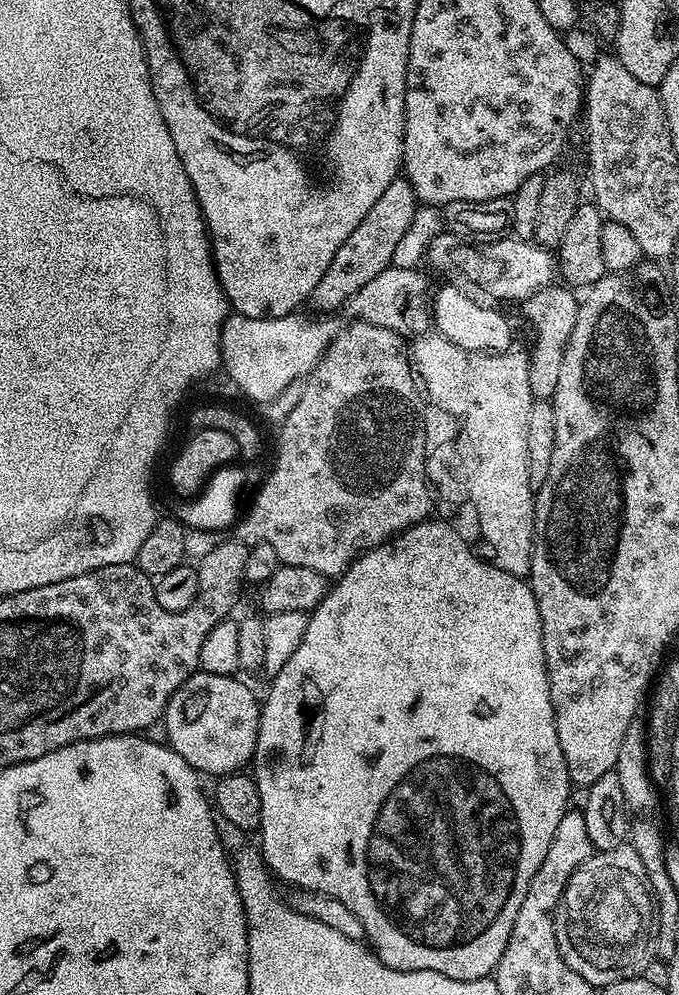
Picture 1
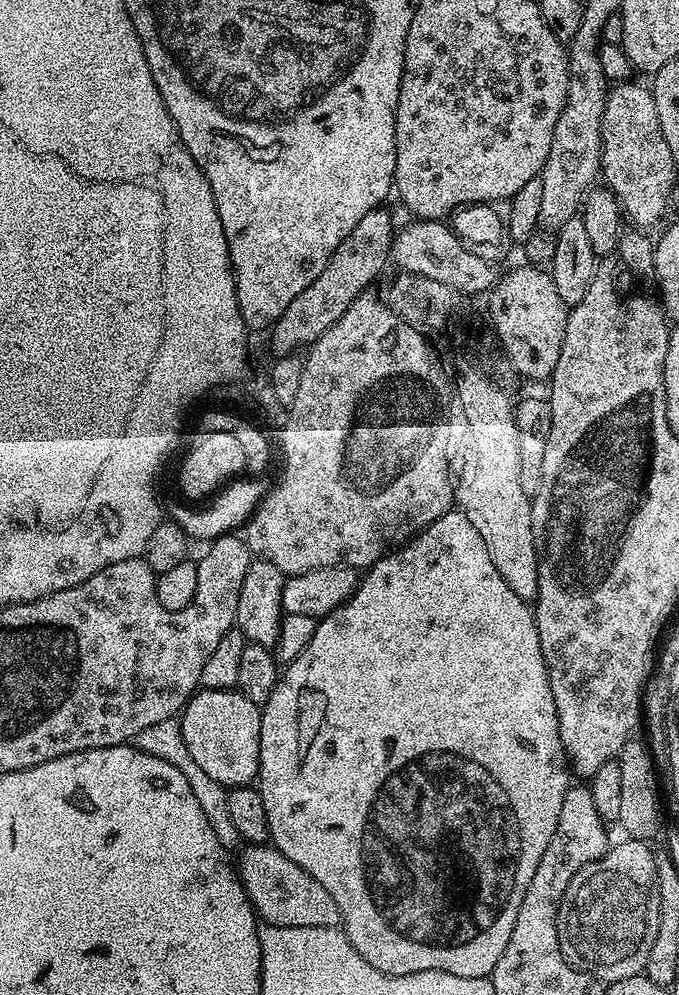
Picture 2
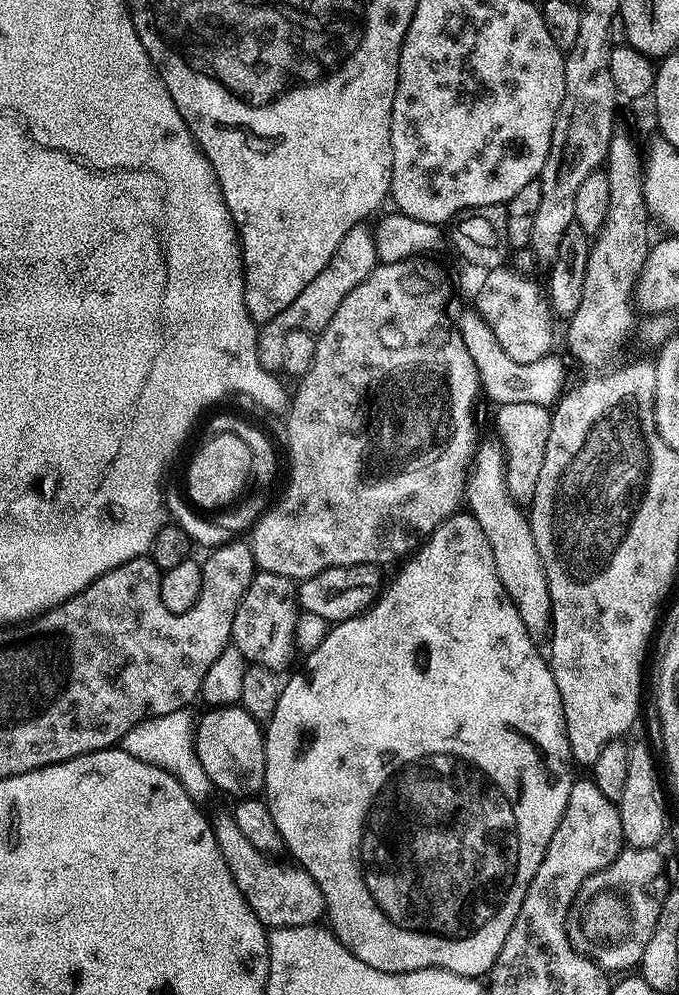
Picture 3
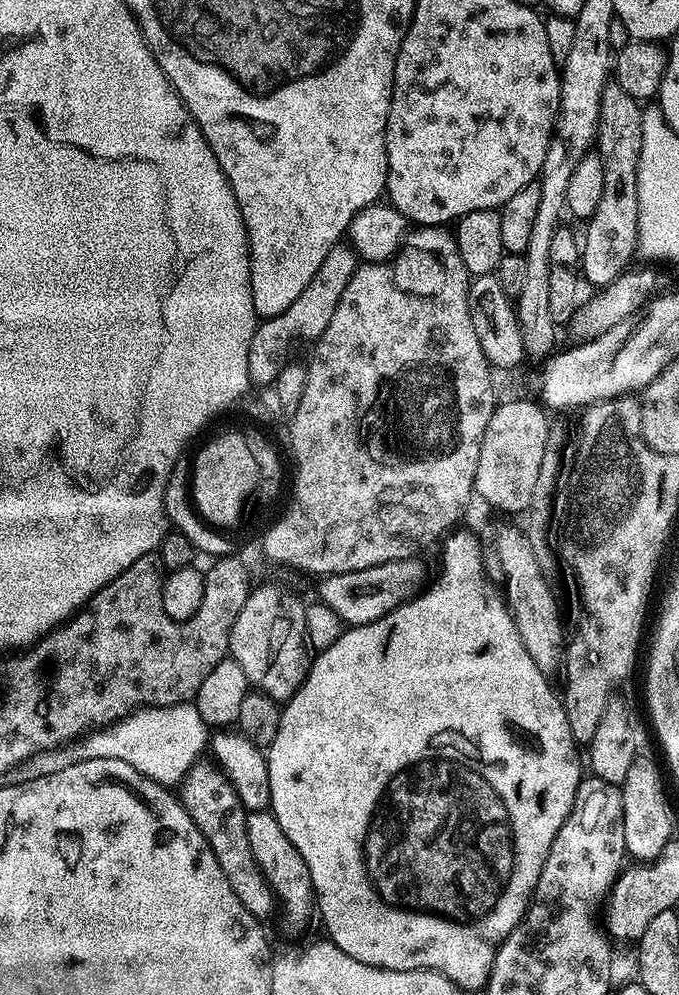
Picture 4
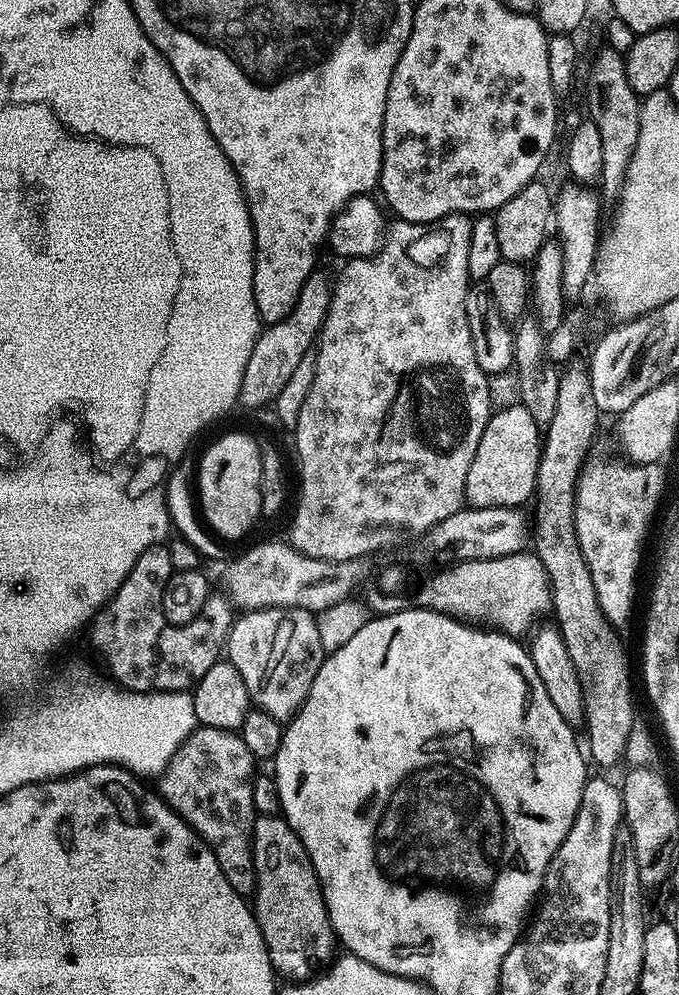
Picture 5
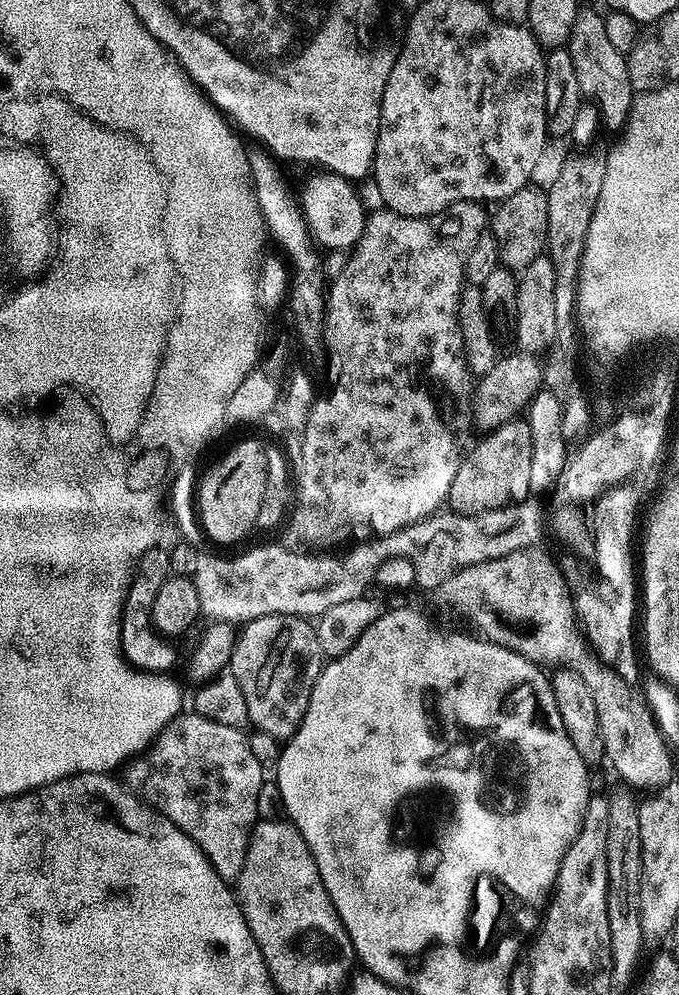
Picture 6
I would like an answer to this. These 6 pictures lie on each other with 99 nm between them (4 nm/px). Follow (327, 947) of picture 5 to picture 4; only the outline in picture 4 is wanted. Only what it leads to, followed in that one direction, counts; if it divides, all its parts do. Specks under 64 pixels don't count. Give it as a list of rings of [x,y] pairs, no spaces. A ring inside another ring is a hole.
[[[271,811],[248,812],[246,830],[250,838],[250,850],[254,850],[254,858],[268,879],[272,895],[278,901],[278,916],[284,919],[284,924],[290,931],[296,932],[314,920],[314,893],[310,866],[306,866],[306,858],[298,854],[294,842],[282,834],[282,826],[278,826],[278,818]]]

